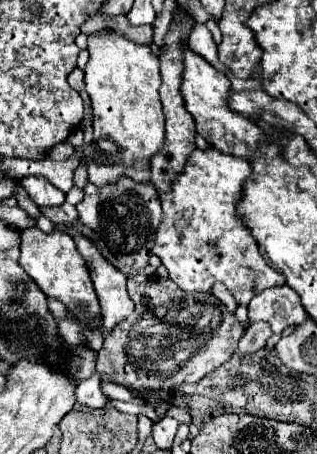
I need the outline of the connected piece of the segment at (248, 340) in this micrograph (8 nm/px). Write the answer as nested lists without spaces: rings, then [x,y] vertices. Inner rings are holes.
[[[250,323],[250,327],[246,329],[244,337],[240,339],[240,353],[242,355],[252,355],[258,349],[262,349],[266,345],[266,339],[270,337],[270,327],[262,325],[262,323]]]

